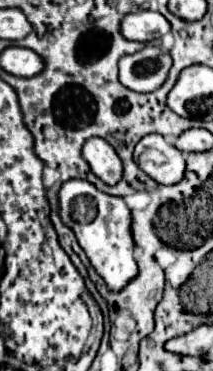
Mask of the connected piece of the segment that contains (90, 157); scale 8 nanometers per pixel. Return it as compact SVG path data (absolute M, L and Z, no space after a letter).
M91 137L83 145L83 157L91 165L91 171L107 185L115 185L123 177L123 165L117 151L101 137Z

